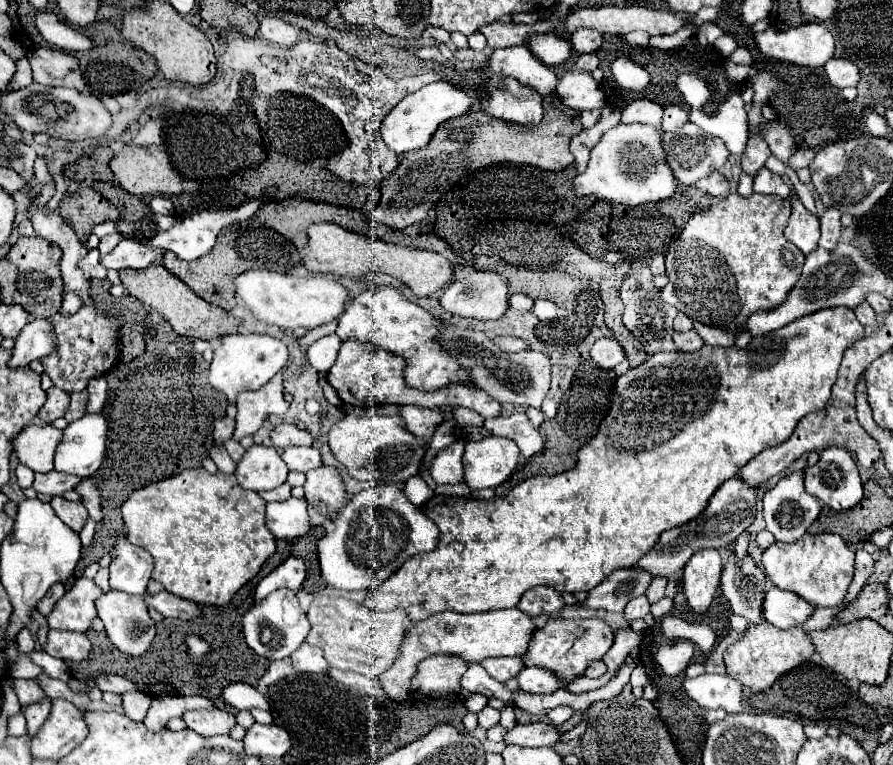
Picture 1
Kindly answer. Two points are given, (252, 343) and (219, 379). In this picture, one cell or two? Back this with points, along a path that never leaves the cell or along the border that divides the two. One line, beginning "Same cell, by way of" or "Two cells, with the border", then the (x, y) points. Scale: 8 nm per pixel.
Same cell, by way of (219, 375)

